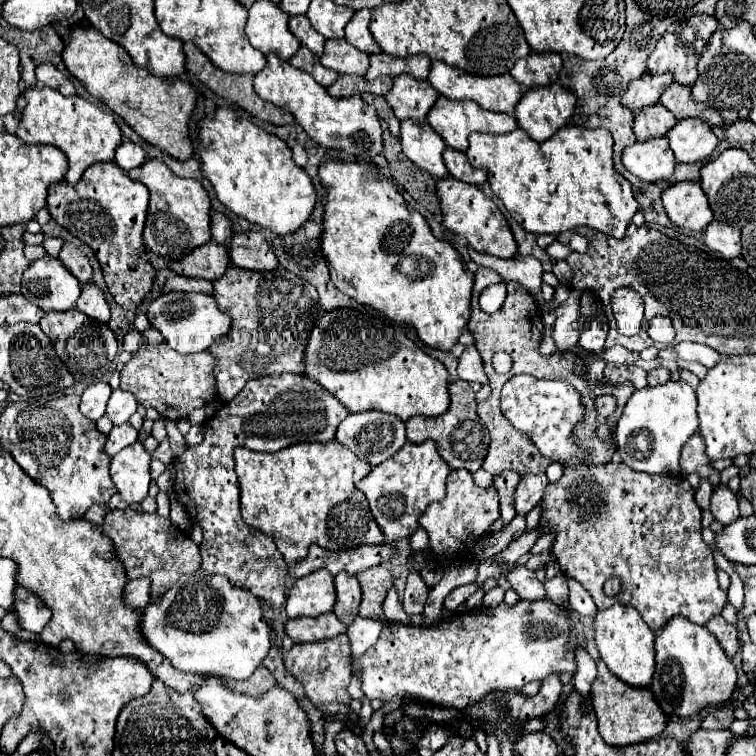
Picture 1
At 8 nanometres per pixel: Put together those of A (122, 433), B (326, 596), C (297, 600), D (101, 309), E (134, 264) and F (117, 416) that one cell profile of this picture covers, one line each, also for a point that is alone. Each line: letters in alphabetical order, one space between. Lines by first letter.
A
B C
D
E
F

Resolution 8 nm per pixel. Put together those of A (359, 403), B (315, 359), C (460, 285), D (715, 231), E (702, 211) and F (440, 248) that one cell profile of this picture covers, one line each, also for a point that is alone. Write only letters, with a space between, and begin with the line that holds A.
A B
C F
D
E

